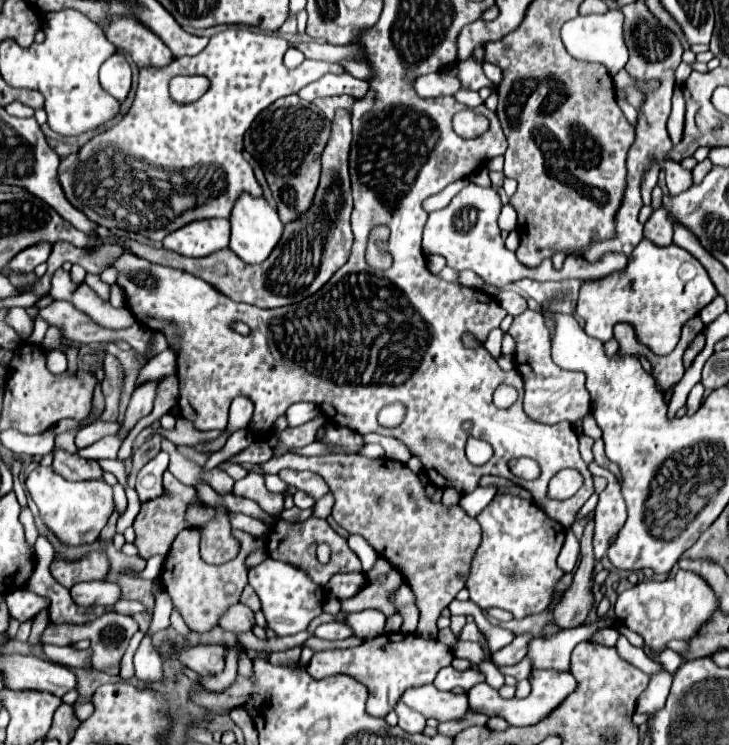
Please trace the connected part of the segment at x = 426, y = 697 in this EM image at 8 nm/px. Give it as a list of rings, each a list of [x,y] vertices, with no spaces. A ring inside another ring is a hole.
[[[433,684],[409,688],[401,696],[405,706],[411,710],[423,714],[425,718],[437,718],[439,722],[447,720],[459,720],[463,714],[467,714],[467,694],[453,694],[453,692],[441,692]]]

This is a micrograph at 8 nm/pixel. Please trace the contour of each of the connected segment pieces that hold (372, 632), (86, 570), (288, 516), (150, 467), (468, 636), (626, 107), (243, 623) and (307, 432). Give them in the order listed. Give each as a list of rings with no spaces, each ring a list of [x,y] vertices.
[[[363,610],[357,614],[349,614],[347,618],[347,624],[361,640],[371,640],[371,638],[377,638],[379,634],[385,634],[385,622],[387,622],[387,616],[379,610]]]
[[[89,552],[79,560],[65,560],[63,556],[55,554],[51,562],[51,576],[65,588],[71,588],[79,582],[107,580],[107,574],[109,560],[105,552]]]
[[[291,508],[291,510],[283,510],[283,514],[281,514],[281,518],[285,518],[285,520],[289,520],[289,522],[303,522],[303,520],[307,520],[309,516],[313,514],[313,510],[309,508],[309,510],[299,510],[299,508]]]
[[[159,452],[151,462],[147,462],[141,472],[137,474],[137,494],[141,498],[141,502],[147,502],[149,498],[157,498],[161,494],[165,494],[163,488],[163,472],[169,466],[169,454],[167,452]]]
[[[475,622],[465,624],[465,626],[461,628],[461,632],[459,632],[459,640],[471,640],[471,642],[479,642],[479,644],[483,646],[483,650],[485,650],[485,640],[483,640],[483,636],[481,636],[479,628],[475,626]]]
[[[616,87],[614,88],[614,92],[615,92],[616,102],[617,102],[618,106],[620,107],[620,109],[622,110],[623,114],[625,115],[627,120],[633,126],[636,126],[636,124],[637,124],[637,114],[638,114],[637,110],[632,105],[630,105],[626,100],[621,99],[617,95],[618,89]]]
[[[243,604],[229,606],[227,612],[219,618],[219,626],[225,628],[225,630],[231,630],[231,632],[251,630],[253,624],[255,624],[253,612],[251,612],[247,606],[243,606]]]
[[[319,412],[319,414],[317,414],[313,420],[309,420],[307,424],[297,426],[297,428],[287,428],[287,430],[279,432],[277,436],[279,436],[279,442],[281,442],[281,448],[275,450],[275,454],[283,454],[283,452],[287,452],[289,446],[301,448],[301,446],[311,444],[311,442],[315,440],[315,436],[317,436],[317,430],[319,430],[325,422],[327,422],[325,414]]]

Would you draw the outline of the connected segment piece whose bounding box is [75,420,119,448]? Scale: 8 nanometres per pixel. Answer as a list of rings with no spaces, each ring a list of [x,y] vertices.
[[[95,420],[93,424],[85,426],[79,430],[77,438],[75,438],[75,444],[77,448],[87,448],[91,444],[95,444],[97,440],[105,438],[105,436],[111,436],[119,430],[119,422],[105,422],[105,420]]]

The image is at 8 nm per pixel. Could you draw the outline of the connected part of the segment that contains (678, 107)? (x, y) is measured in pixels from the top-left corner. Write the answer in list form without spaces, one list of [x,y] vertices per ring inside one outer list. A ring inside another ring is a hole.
[[[677,84],[673,90],[673,110],[671,116],[667,120],[667,132],[669,138],[673,140],[673,144],[677,144],[681,140],[681,130],[684,130],[686,104],[681,90],[681,86]]]

